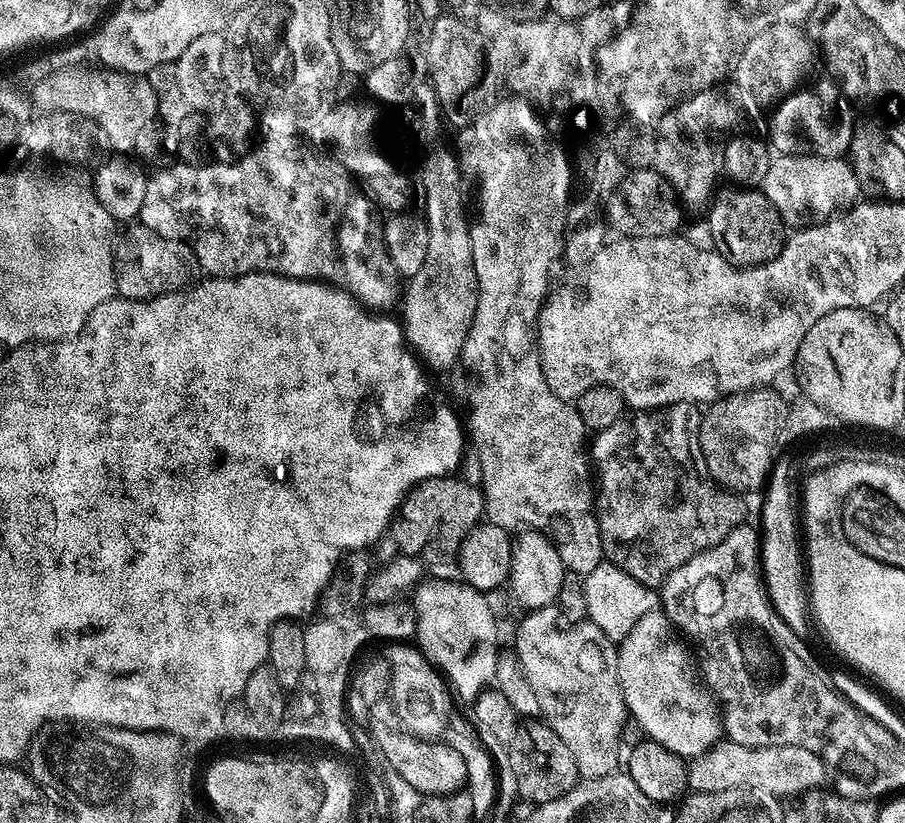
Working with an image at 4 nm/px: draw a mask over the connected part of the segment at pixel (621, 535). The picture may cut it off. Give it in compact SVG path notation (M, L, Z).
M690 402L636 410L621 416L590 440L594 511L604 560L649 586L659 585L671 572L678 570L678 566L690 562L694 554L717 544L729 530L746 520L745 497L720 487L708 473L706 458L700 449L701 415L701 409Z

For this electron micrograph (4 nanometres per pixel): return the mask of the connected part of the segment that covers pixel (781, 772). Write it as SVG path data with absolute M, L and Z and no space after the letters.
M724 738L719 744L706 749L700 756L693 756L687 761L688 788L692 792L717 792L730 788L767 788L775 796L799 797L801 794L821 787L826 773L826 765L819 756L810 750L802 750L802 746L742 746L738 742Z

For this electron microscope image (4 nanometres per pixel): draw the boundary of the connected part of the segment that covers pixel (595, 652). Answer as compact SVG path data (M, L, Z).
M555 606L533 608L525 616L516 628L514 651L538 698L540 716L566 742L583 779L613 775L616 763L622 760L620 735L626 719L616 673L617 645L590 622L563 624Z

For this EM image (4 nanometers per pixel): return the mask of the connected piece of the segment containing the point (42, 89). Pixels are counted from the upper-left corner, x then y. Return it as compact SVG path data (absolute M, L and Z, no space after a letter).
M61 71L51 78L41 75L37 80L30 100L37 109L40 107L41 113L65 112L90 118L98 125L106 144L116 154L131 153L142 126L157 119L154 90L143 75L128 79L107 72Z

